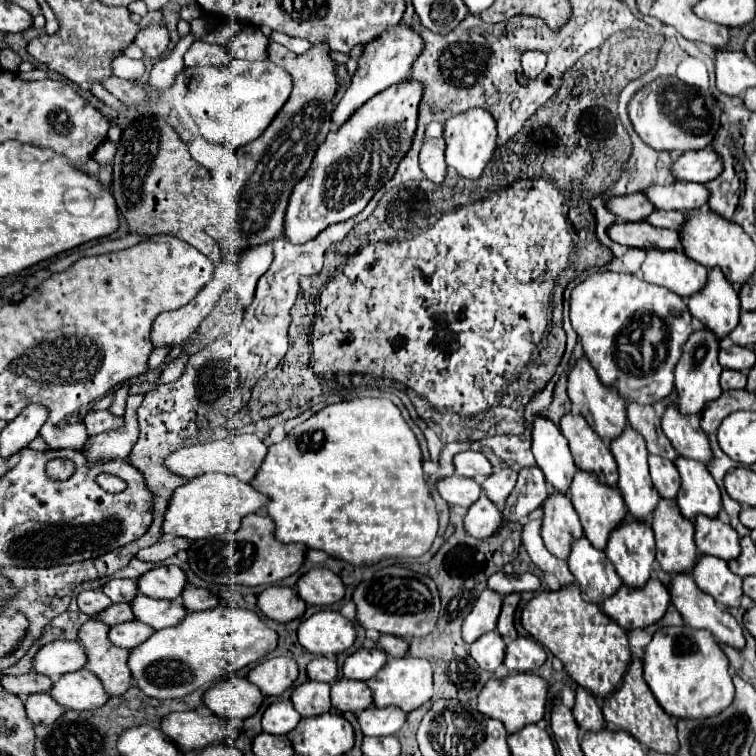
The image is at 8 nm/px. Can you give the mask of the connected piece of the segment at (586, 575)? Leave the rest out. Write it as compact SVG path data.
M580 538L572 544L568 566L586 602L602 604L622 586L620 576L616 576L616 570L612 564L608 564L606 554L596 550L586 538Z

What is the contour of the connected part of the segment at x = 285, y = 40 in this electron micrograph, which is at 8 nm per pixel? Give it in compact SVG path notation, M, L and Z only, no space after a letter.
M272 32L270 40L276 40L278 44L286 46L286 48L292 50L294 54L304 54L304 52L308 50L308 46L310 46L306 40L302 40L302 38L290 38L290 36L282 34L282 32Z

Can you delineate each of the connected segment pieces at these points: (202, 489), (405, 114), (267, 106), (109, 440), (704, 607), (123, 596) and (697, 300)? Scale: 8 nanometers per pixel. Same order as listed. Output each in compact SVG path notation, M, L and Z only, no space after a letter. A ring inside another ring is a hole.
M208 474L208 476L200 476L180 488L176 488L176 492L168 504L168 510L164 514L162 528L164 528L164 534L182 536L188 540L212 538L212 536L224 534L224 532L238 530L244 516L260 512L268 502L270 502L268 496L258 492L252 484L238 480L236 476Z
M418 80L394 84L364 102L342 126L328 132L326 140L316 150L312 168L290 194L284 234L292 244L304 244L316 238L326 226L354 218L366 208L376 190L394 176L398 164L412 146L422 92L424 84Z
M234 60L228 68L186 68L184 76L186 76L186 94L182 102L186 110L190 112L190 116L196 120L200 134L206 140L222 144L230 150L236 150L248 144L250 140L256 140L256 136L260 136L260 132L268 128L276 112L284 106L284 102L288 100L292 92L292 76L284 68L272 64L270 60L264 60L264 62Z
M142 394L128 396L124 425L117 430L88 437L84 452L90 462L126 458L130 454L139 436L137 409L140 404L142 404Z
M674 576L672 578L672 586L670 586L670 596L672 596L672 604L678 608L678 612L682 614L684 622L690 626L690 628L698 628L698 630L708 630L718 642L722 642L724 646L730 646L730 648L736 648L736 650L742 650L744 648L744 634L742 634L742 626L736 622L736 618L724 610L724 608L718 608L716 602L712 600L712 596L704 594L692 576Z
M112 578L108 584L104 584L102 590L112 602L132 602L138 594L138 586L134 580L118 580L118 578Z
M714 268L708 272L708 284L704 286L704 292L688 300L688 310L718 340L724 340L738 324L738 292Z

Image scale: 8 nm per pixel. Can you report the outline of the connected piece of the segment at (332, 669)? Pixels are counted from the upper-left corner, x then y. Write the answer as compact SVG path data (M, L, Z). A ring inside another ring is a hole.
M314 658L308 664L308 678L316 680L316 682L328 682L334 684L338 678L338 664L336 660L328 660L328 658Z

